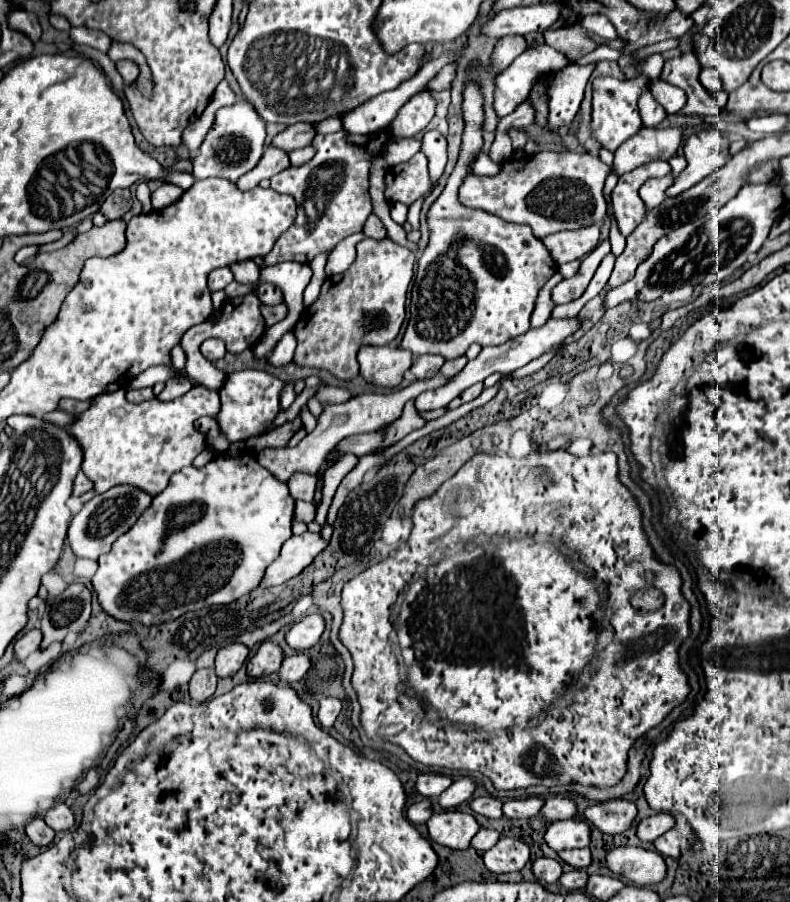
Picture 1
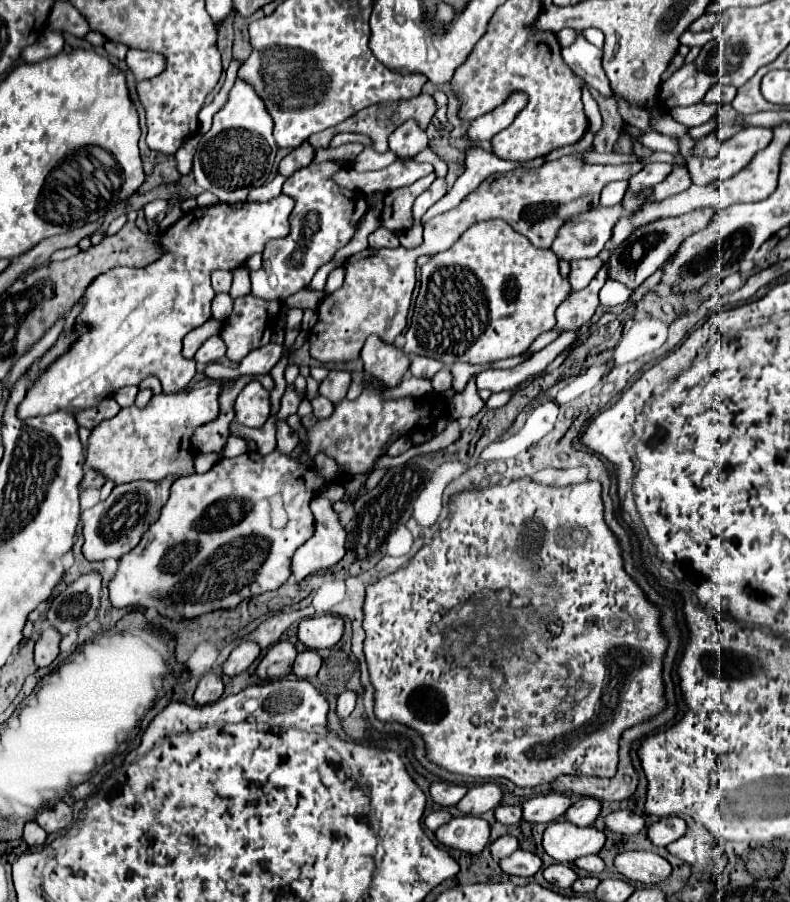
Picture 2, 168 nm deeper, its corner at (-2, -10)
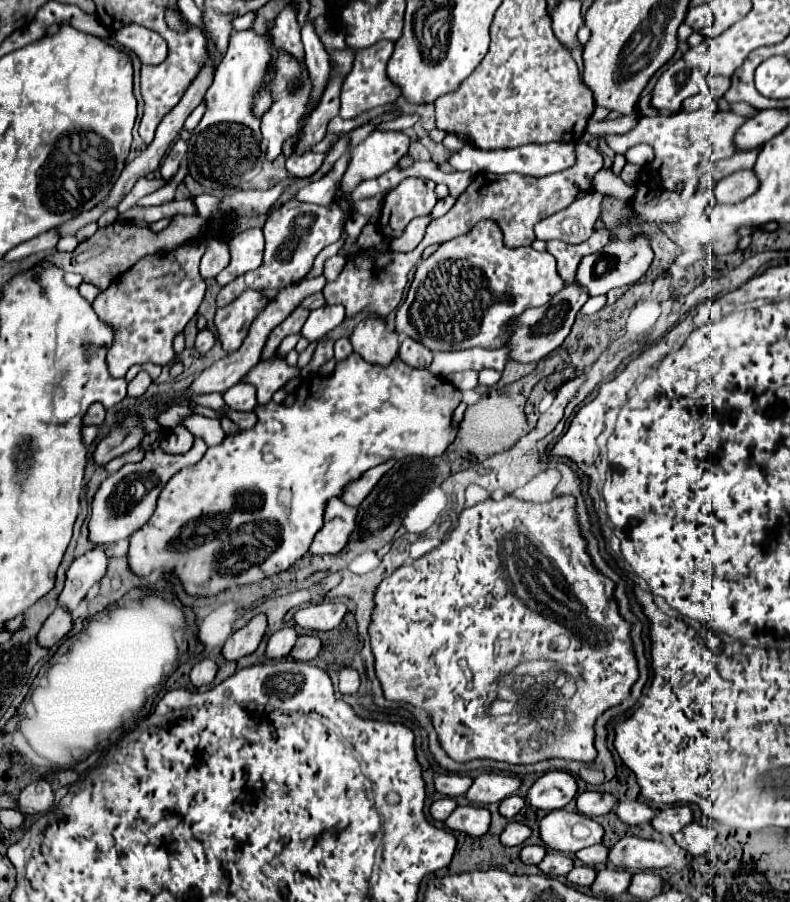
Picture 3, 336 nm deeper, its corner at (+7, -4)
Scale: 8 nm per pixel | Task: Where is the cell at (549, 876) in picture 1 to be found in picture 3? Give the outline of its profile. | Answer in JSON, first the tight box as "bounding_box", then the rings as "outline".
{"bounding_box":[538,853,574,877],"outline":[[[548,853],[548,855],[540,861],[538,867],[542,869],[542,873],[546,873],[546,875],[550,875],[550,877],[564,877],[564,875],[568,875],[568,871],[574,867],[574,863],[572,863],[570,857],[562,855],[562,853]]]}

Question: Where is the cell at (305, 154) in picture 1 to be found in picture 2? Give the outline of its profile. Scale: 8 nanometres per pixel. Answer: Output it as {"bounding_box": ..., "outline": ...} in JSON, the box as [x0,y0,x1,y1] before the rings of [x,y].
{"bounding_box":[313,143,363,161],"outline":[[[347,143],[341,147],[327,147],[327,149],[317,149],[313,161],[327,161],[327,159],[341,159],[341,161],[351,161],[363,151],[361,143]]]}

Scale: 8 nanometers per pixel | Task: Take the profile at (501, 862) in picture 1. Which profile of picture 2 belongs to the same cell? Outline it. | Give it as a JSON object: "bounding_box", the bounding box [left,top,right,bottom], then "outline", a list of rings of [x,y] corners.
{"bounding_box":[499,851,541,877],"outline":[[[515,851],[507,859],[499,861],[499,867],[507,875],[517,875],[517,877],[533,877],[541,869],[541,859],[529,851]]]}

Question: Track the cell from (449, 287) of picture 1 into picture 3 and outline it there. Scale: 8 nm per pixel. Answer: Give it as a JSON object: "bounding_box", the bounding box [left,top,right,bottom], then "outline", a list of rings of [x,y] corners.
{"bounding_box":[396,221,564,351],"outline":[[[480,221],[468,235],[442,243],[436,253],[418,263],[408,295],[396,311],[396,331],[420,341],[430,351],[458,351],[470,347],[496,349],[502,345],[504,325],[512,317],[530,307],[548,303],[562,287],[564,281],[560,279],[556,261],[548,251],[536,251],[532,247],[508,249],[502,243],[498,225],[494,221]]]}

